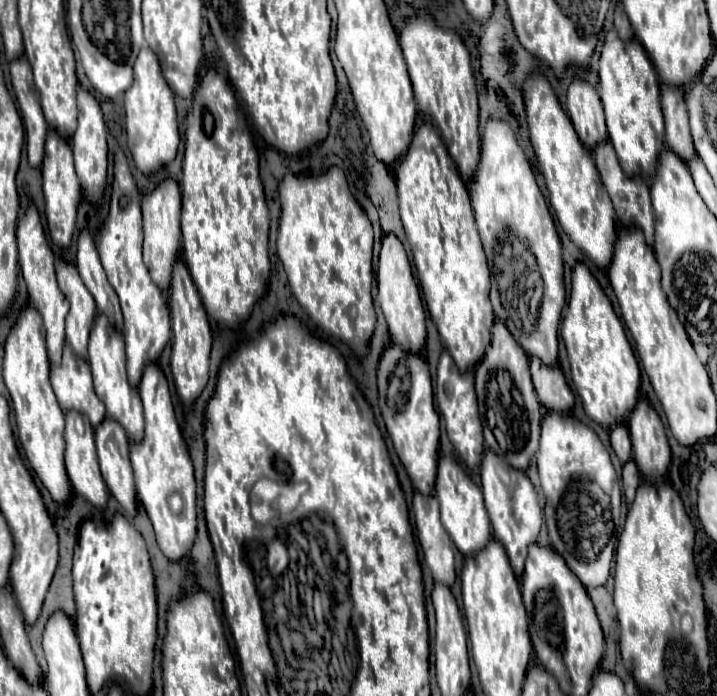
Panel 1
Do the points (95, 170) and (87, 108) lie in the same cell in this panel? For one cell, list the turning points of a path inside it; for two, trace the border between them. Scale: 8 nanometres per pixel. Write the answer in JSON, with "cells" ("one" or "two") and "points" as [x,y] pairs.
{"cells":"one","points":[[96,170],[98,159],[87,142]]}

